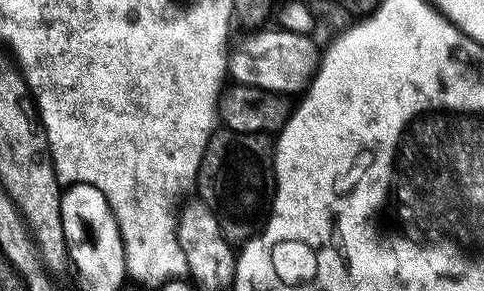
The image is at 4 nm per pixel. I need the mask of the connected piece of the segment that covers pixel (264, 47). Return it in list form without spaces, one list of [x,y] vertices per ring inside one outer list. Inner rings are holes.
[[[279,27],[265,29],[251,32],[254,33],[251,37],[244,38],[238,46],[235,44],[229,50],[229,76],[237,84],[251,85],[264,90],[266,93],[301,94],[306,86],[314,80],[315,73],[318,72],[320,49],[314,46],[314,37],[296,34]],[[262,31],[263,33],[258,33]]]

